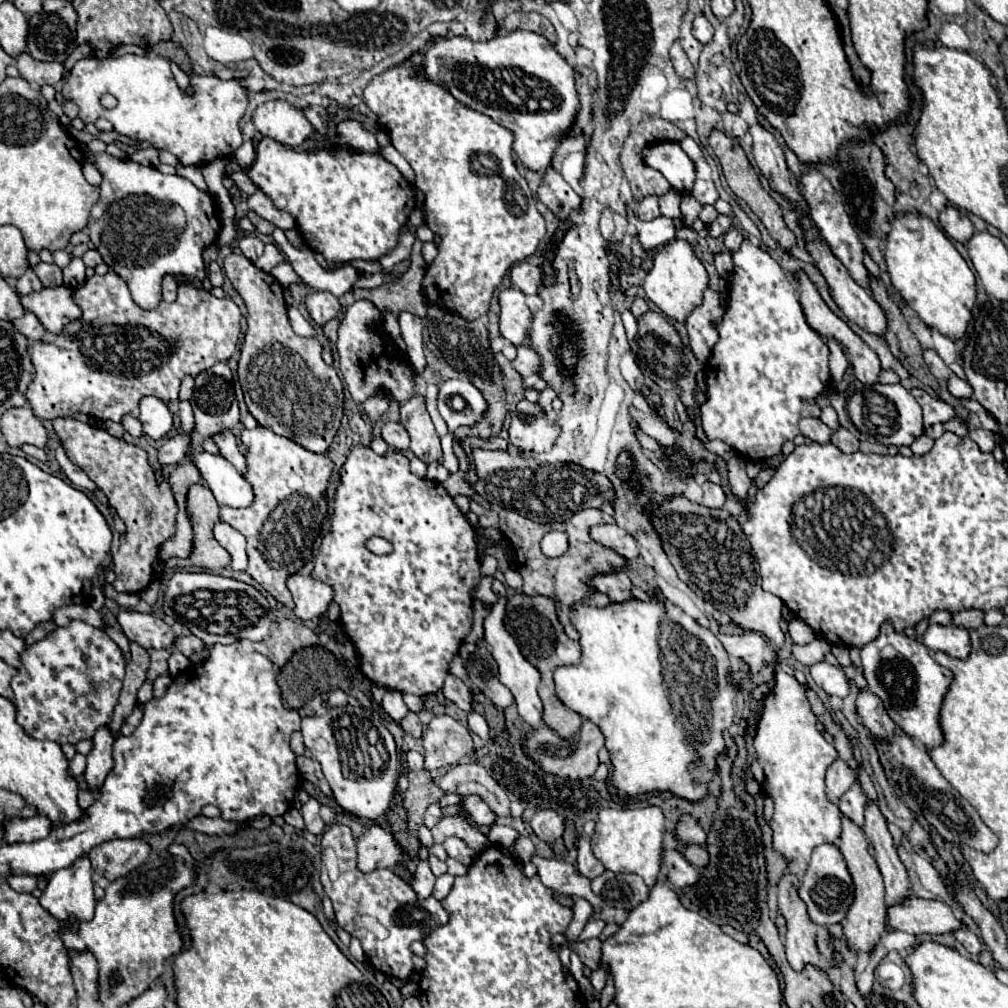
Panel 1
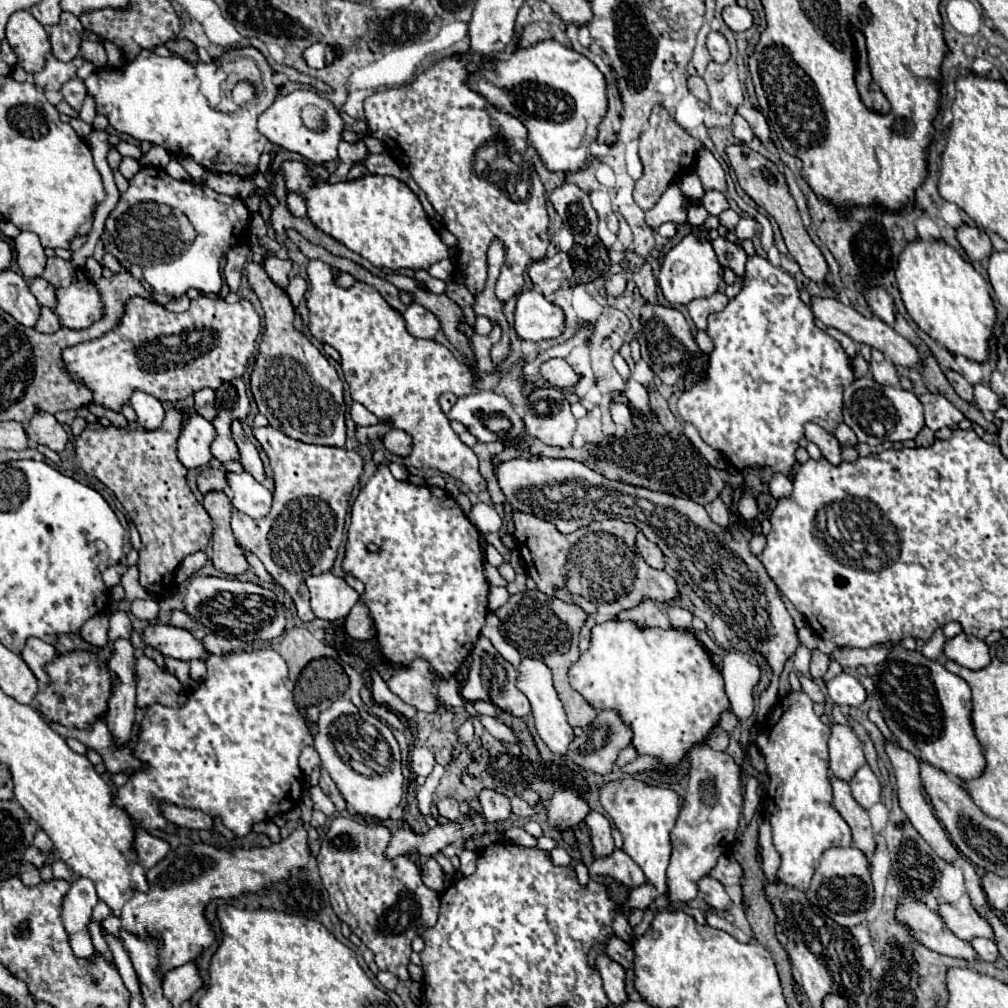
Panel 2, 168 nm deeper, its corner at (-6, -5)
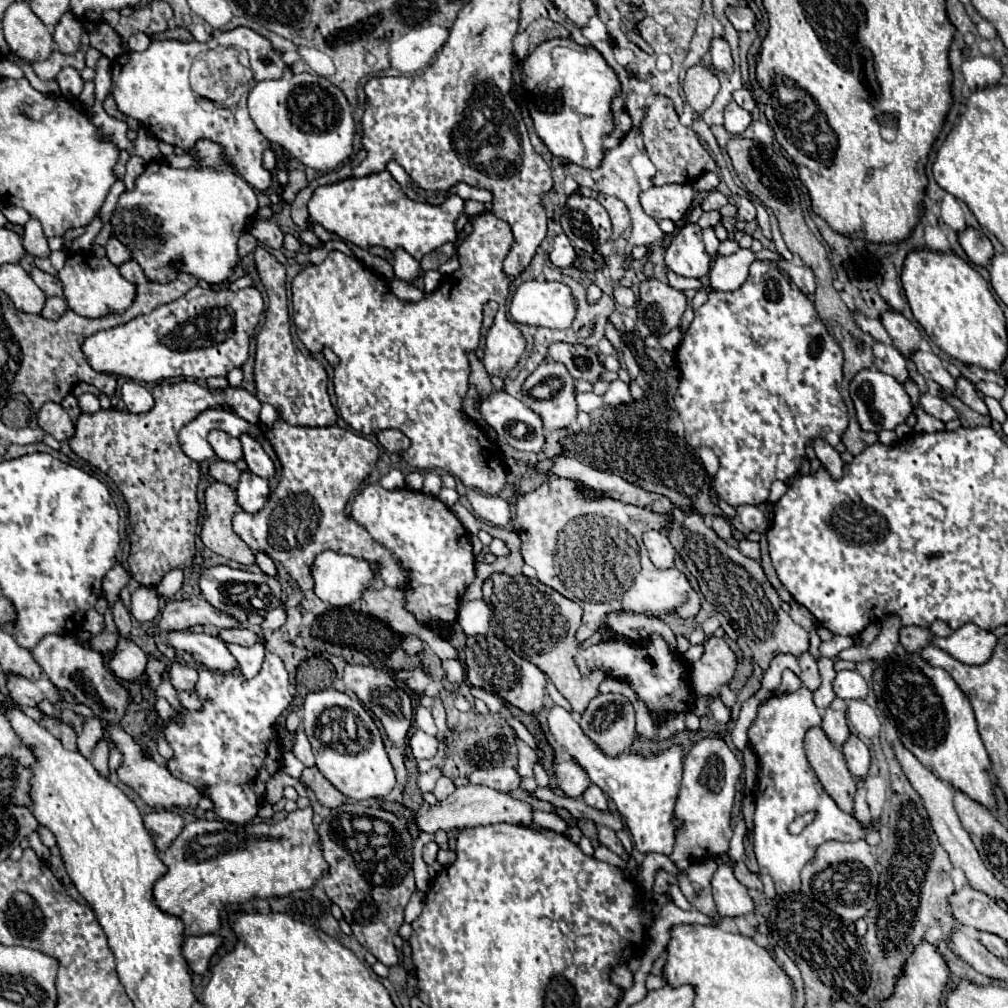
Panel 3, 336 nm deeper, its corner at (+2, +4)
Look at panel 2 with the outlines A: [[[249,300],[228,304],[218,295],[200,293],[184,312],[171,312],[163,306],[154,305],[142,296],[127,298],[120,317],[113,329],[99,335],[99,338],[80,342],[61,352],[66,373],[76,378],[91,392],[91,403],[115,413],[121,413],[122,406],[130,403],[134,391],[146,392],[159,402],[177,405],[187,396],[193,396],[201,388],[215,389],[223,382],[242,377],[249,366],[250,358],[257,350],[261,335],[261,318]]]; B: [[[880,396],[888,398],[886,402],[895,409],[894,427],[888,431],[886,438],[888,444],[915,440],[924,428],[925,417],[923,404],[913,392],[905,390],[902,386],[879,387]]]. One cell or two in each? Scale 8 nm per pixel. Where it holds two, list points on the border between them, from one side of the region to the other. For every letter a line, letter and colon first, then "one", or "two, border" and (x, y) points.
A: one
B: one

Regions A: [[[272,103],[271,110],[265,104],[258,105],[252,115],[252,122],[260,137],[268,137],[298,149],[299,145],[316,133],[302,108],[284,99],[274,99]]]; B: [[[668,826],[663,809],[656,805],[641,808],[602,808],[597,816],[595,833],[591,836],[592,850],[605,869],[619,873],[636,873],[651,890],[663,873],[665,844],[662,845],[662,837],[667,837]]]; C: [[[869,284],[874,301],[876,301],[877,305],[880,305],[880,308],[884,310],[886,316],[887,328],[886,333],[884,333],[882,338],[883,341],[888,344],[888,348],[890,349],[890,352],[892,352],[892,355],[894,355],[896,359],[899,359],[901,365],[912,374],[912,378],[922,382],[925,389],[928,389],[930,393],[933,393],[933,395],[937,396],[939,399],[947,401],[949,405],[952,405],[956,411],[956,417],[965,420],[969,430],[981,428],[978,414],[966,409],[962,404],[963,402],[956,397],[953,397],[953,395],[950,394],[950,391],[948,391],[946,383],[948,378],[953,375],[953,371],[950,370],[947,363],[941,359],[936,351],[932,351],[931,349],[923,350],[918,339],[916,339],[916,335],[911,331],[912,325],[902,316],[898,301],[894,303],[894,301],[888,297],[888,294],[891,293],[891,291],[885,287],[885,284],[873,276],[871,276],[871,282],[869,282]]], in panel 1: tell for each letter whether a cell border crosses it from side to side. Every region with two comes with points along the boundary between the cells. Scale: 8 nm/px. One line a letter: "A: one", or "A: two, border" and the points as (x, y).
A: one
B: one
C: two, border (923, 350), (923, 361), (928, 370), (937, 379), (945, 383)

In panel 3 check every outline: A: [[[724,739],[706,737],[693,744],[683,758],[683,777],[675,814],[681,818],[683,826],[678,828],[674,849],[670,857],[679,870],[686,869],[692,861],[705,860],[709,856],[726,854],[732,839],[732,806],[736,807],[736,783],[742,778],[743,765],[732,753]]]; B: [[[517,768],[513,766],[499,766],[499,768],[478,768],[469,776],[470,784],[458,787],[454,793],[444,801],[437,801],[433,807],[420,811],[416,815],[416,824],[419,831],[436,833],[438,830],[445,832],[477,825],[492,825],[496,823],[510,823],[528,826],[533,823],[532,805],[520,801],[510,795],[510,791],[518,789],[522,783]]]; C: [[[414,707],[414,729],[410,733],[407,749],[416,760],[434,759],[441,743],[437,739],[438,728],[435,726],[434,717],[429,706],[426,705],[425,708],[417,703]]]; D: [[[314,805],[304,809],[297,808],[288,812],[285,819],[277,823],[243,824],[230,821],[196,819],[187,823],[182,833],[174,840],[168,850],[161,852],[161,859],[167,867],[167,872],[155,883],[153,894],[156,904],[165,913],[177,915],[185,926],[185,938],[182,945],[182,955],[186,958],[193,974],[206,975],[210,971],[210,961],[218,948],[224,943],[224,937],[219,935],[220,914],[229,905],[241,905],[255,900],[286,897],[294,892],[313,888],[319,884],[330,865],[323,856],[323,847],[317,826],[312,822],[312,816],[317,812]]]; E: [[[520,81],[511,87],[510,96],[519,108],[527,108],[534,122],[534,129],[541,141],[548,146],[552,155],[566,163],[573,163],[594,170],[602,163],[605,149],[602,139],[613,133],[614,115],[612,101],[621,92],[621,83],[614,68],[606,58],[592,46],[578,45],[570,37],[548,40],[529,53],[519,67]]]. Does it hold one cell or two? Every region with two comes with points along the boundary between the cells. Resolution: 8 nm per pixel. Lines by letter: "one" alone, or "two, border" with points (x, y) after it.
A: one
B: two, border (470, 784), (485, 784), (491, 788), (509, 793)
C: two, border (414, 729), (422, 729), (436, 738)
D: two, border (217, 933), (209, 932), (207, 934), (185, 936)
E: one

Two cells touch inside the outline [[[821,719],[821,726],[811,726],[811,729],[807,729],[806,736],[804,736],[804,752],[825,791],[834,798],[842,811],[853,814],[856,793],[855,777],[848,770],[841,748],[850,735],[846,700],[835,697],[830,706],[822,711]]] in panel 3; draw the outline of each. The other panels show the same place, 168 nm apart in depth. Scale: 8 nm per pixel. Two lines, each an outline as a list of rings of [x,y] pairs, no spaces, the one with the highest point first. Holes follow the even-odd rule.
[[[835,697],[830,706],[822,711],[821,719],[821,729],[830,741],[838,746],[844,745],[850,735],[846,700]]]
[[[811,726],[804,736],[804,752],[825,791],[842,811],[853,814],[855,777],[848,770],[841,746],[830,741],[821,726]]]

